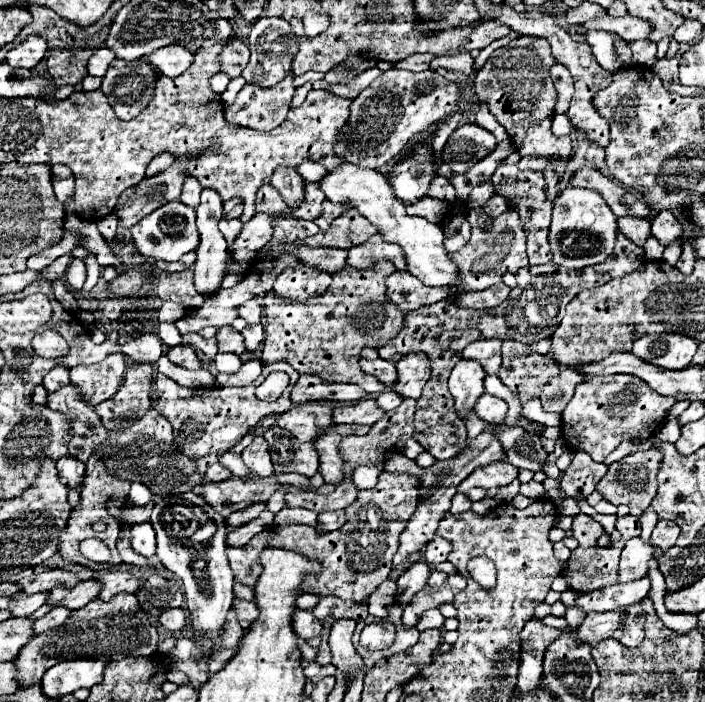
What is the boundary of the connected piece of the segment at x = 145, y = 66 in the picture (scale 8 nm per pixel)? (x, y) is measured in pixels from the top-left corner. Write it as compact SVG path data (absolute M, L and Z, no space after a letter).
M115 59L103 77L101 91L107 95L117 117L127 121L137 117L137 113L141 113L151 101L155 81L157 73L151 69L147 59Z

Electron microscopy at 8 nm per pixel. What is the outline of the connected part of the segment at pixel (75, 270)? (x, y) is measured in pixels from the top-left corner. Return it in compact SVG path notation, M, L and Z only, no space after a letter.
M81 259L71 261L71 265L67 269L67 283L77 291L83 287L83 283L85 283L85 263Z

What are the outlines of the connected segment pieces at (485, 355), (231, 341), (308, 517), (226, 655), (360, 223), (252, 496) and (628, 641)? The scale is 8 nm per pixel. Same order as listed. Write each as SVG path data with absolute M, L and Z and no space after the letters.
M495 337L493 339L477 339L463 349L463 357L481 361L485 373L493 375L501 367L501 345L503 345L503 341L495 339Z
M225 325L217 331L215 335L217 339L217 347L219 351L233 351L237 355L241 355L245 351L245 343L243 343L243 335L237 333L231 325Z
M283 507L277 515L275 515L275 525L277 527L287 527L287 525L313 525L317 527L317 513L309 511L309 509L293 509L293 507Z
M223 649L223 651L219 651L219 653L213 653L211 661L207 663L209 673L217 673L217 671L233 657L233 653L235 653L235 649Z
M347 209L343 215L339 215L331 227L327 231L319 231L317 235L305 239L305 241L297 241L309 247L341 247L341 249L349 249L355 245L365 243L371 235L375 235L377 229L373 225L369 225L369 221L365 221L365 217L361 217L357 213L357 209Z
M253 473L245 477L231 475L219 483L201 483L197 485L195 493L199 493L209 505L227 517L233 511L249 507L251 501L267 501L279 489L279 483L309 485L309 479L297 473L273 473L269 477L259 477Z
M631 605L629 609L623 609L625 613L625 623L623 627L623 637L619 639L627 647L635 647L643 641L643 623L645 623L645 613L641 605Z

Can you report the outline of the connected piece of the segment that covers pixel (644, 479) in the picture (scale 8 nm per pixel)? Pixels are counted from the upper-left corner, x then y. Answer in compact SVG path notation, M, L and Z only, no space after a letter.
M657 449L637 451L631 455L625 455L623 459L609 465L607 475L599 481L597 491L603 495L603 499L611 501L613 505L627 505L627 507L639 507L647 509L657 493L657 465L661 461L661 453Z

